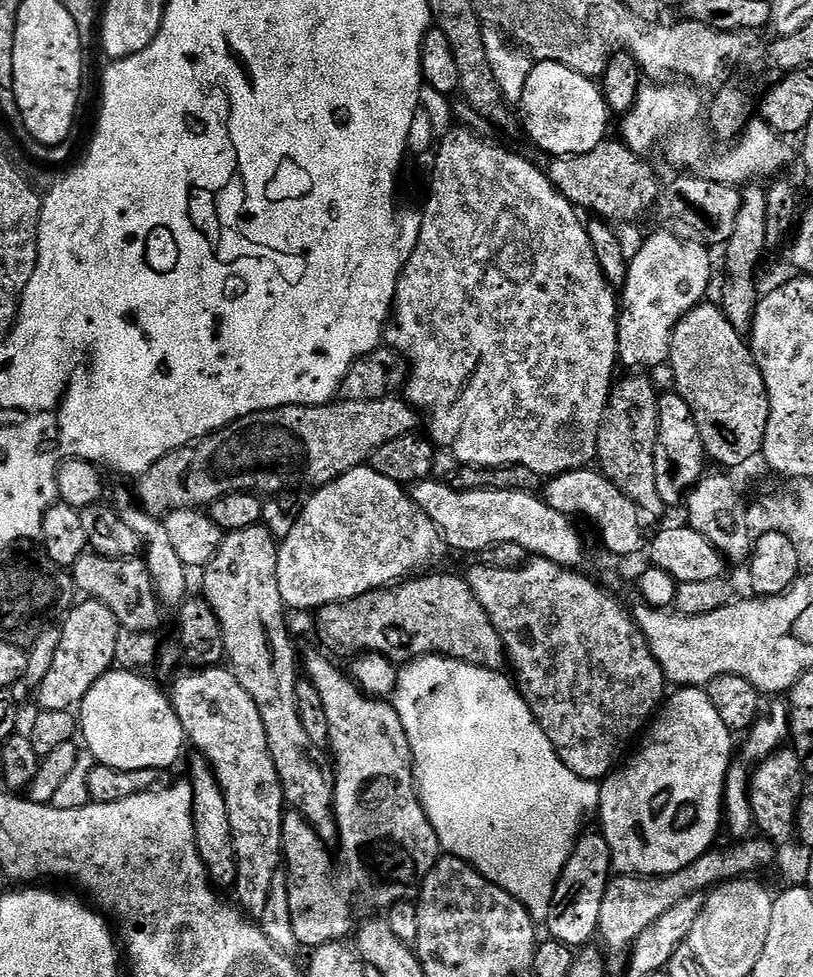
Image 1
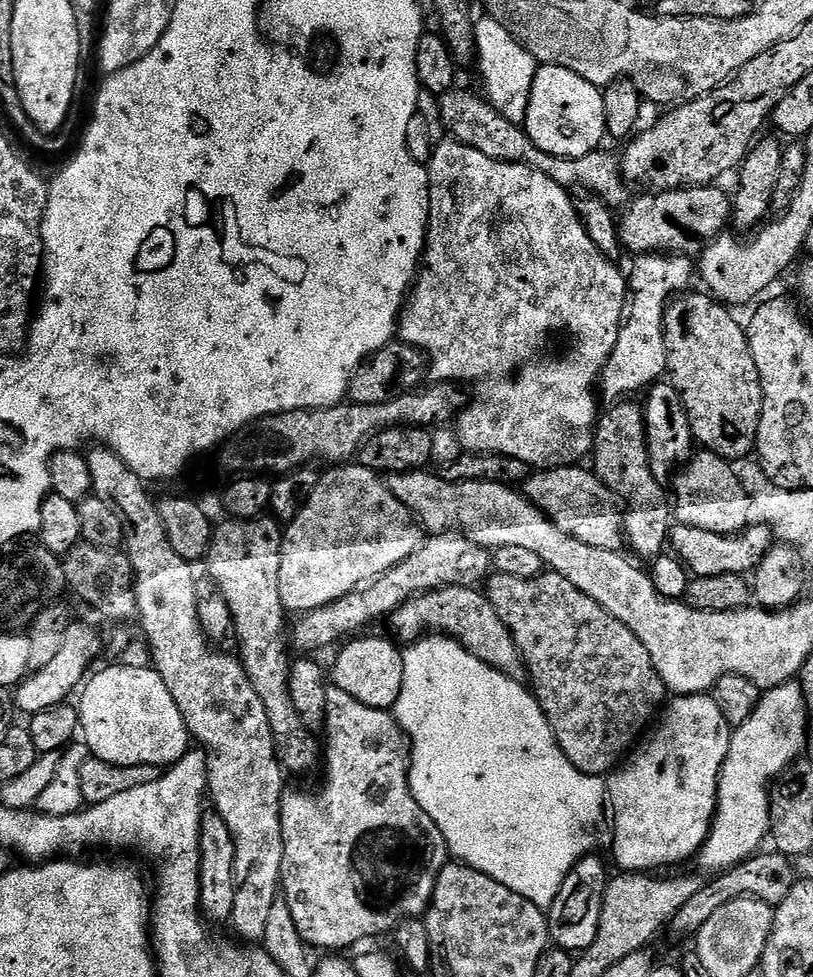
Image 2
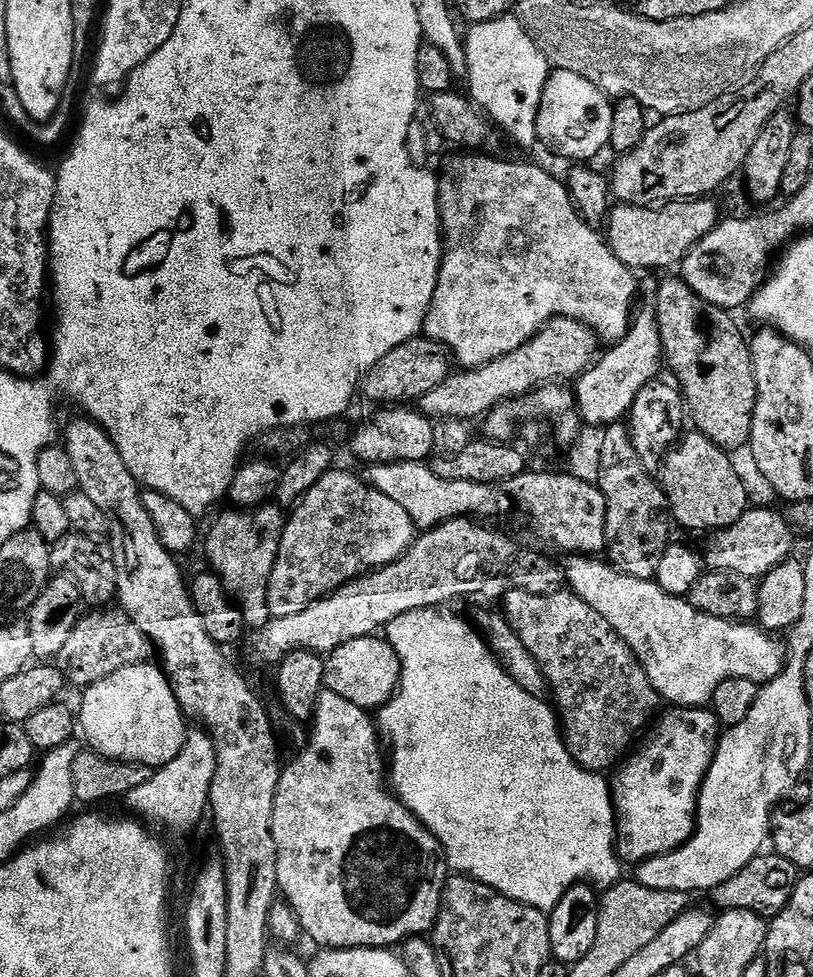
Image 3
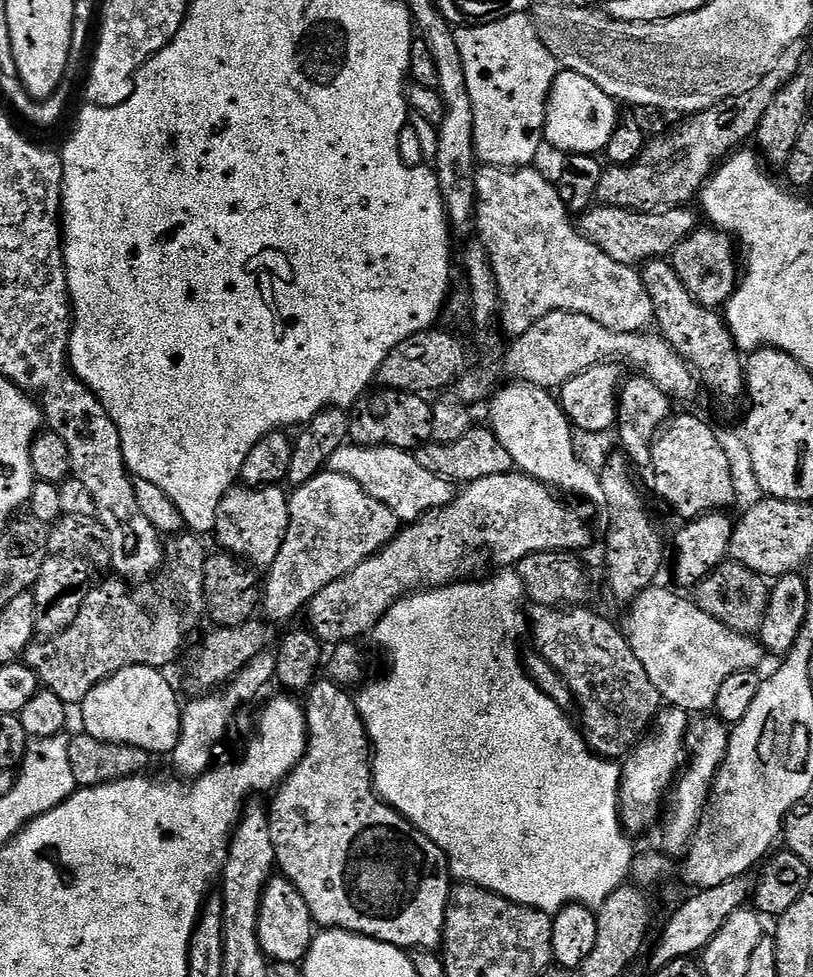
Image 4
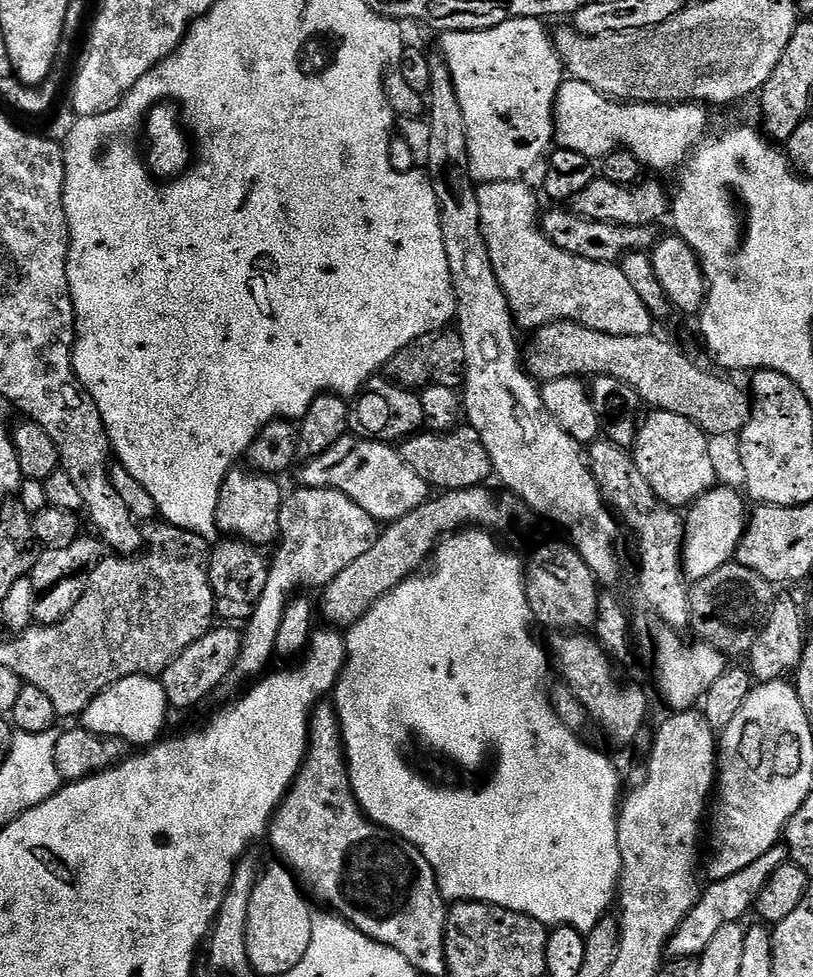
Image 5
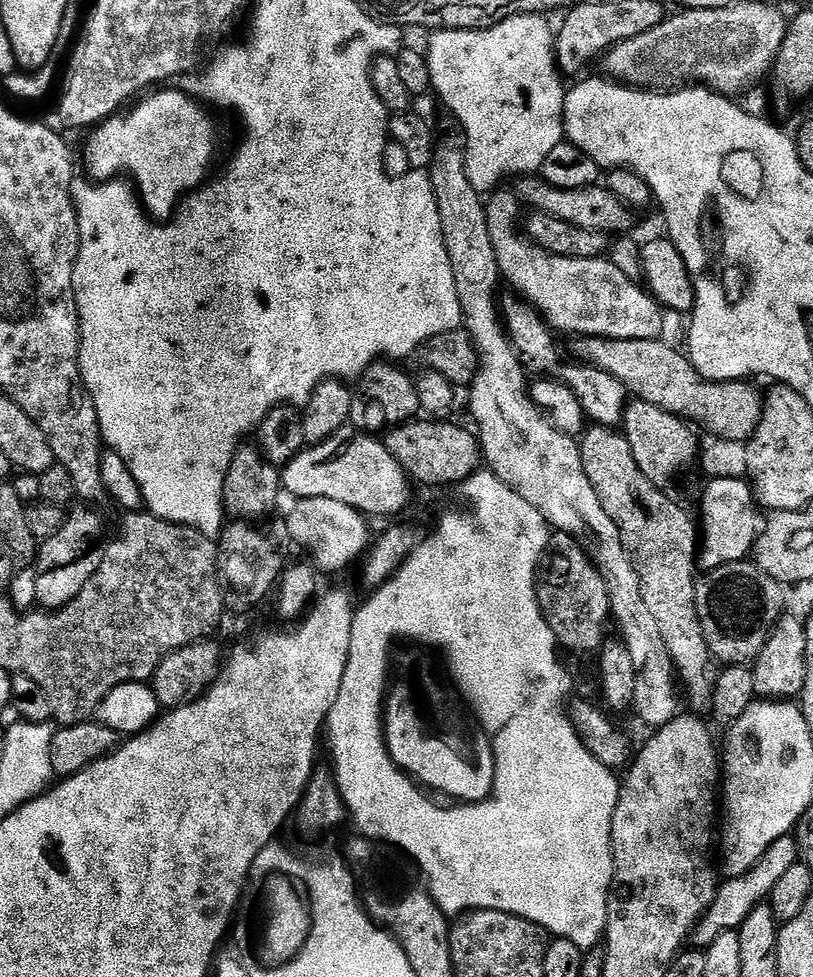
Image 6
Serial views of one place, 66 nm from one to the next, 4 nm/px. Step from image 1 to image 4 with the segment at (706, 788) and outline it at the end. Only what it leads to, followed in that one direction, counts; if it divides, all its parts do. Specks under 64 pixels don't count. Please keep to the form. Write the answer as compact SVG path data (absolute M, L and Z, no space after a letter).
M668 732L657 740L647 740L645 739L622 764L618 807L620 823L628 834L644 831L647 833L657 823L662 801L673 787L682 768L682 753L686 744L681 733L679 736L676 732Z

